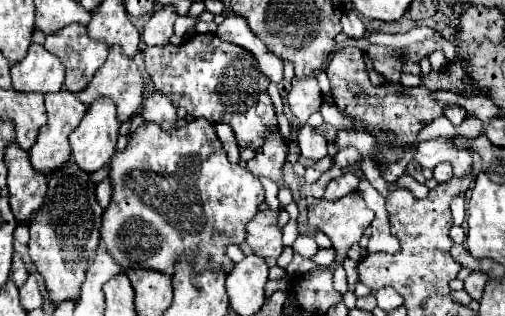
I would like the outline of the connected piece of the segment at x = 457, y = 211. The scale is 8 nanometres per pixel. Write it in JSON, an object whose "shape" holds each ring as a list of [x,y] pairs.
{"shape":[[[461,194],[452,199],[450,203],[453,223],[461,225],[465,220],[465,197]]]}

